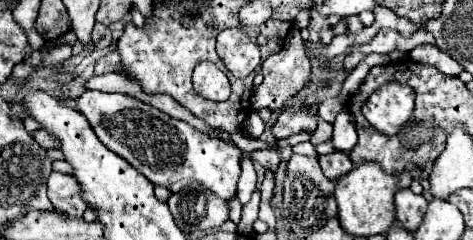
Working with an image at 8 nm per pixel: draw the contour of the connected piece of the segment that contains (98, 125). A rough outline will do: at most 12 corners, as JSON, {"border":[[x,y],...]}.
{"border":[[124,93],[76,97],[96,137],[172,193],[236,195],[240,151]]}

